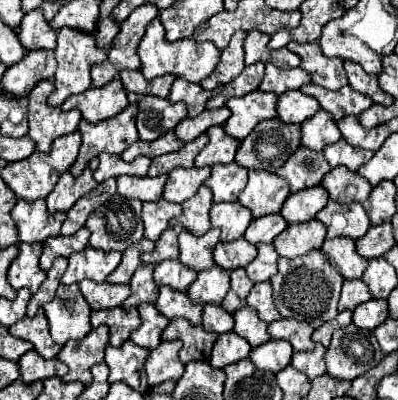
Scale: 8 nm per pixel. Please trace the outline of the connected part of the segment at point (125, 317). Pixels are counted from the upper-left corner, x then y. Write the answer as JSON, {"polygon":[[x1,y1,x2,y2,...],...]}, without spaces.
{"polygon":[[109,308,109,310,97,310,91,312,91,326,97,328,101,324,109,326,109,344,119,348,129,334,139,326,139,314,135,308,123,310,123,308]]}

